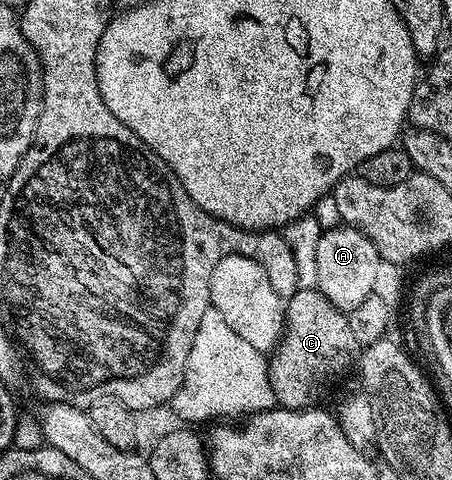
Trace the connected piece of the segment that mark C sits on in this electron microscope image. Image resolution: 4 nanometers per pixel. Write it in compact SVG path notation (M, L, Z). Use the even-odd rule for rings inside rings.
M316 288L299 289L286 300L284 333L268 358L270 387L276 404L285 409L316 406L327 383L358 364L362 345L344 310L333 307Z

